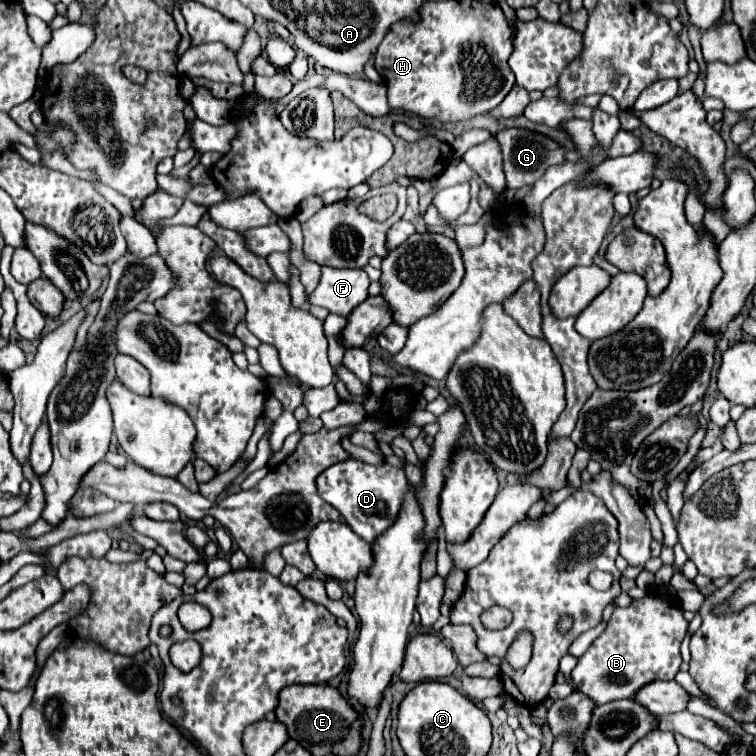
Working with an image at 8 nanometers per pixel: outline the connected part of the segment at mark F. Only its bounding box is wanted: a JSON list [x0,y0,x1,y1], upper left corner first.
[310,266,370,316]

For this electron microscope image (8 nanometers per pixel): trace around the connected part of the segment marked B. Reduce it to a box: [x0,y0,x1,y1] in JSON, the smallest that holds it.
[570,588,688,704]

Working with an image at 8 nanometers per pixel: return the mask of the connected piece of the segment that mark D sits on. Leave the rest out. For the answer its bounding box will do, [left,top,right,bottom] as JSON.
[316,458,408,544]

